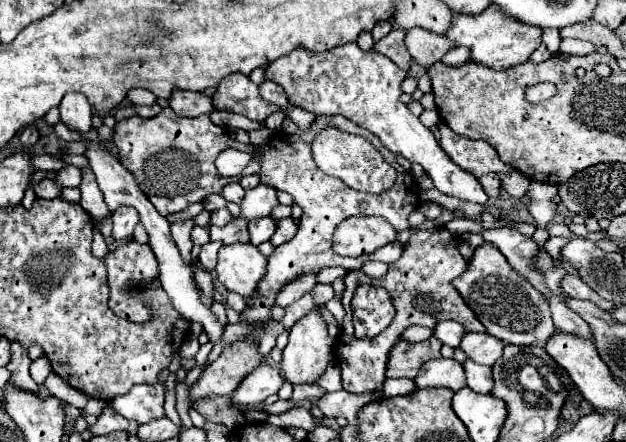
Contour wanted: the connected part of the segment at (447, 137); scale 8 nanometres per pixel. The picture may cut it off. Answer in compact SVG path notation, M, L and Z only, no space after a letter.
M446 123L440 125L440 147L448 153L448 157L470 171L476 177L486 173L510 173L512 167L502 163L496 149L492 149L486 141L474 141L454 133Z

